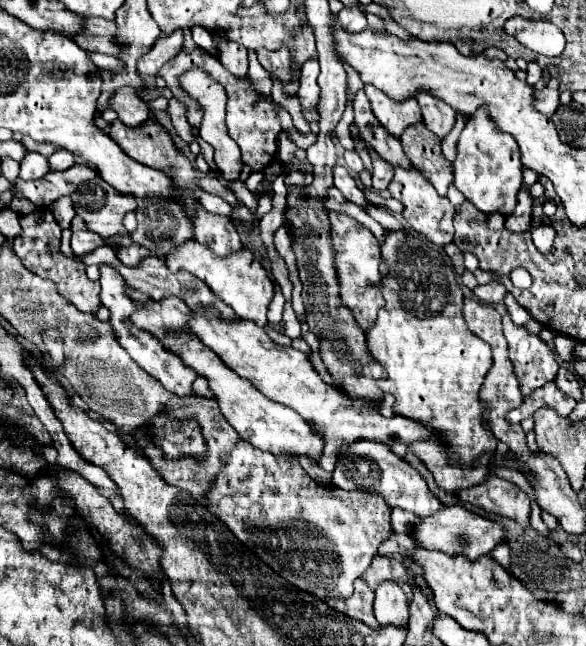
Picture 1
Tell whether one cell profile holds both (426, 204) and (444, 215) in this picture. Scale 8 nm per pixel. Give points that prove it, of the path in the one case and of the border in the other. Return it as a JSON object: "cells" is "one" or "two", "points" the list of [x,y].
{"cells":"one","points":[[450,210]]}

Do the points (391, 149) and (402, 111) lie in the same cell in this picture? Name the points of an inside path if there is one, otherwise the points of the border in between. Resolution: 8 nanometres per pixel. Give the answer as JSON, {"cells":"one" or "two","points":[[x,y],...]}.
{"cells":"two","points":[[364,89],[368,99],[371,101],[372,115],[375,115],[376,119],[393,136],[396,136],[396,139],[400,139]]}

